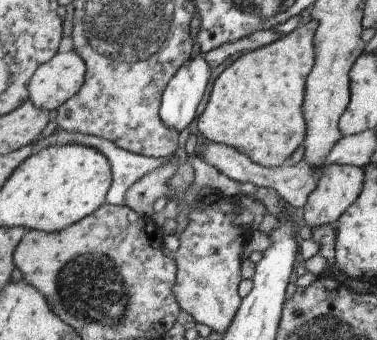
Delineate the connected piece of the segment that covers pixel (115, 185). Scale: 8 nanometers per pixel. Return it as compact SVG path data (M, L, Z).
M63 130L61 132L55 132L55 134L51 133L48 137L35 142L36 144L33 146L34 150L32 153L37 152L39 149L45 148L47 145L67 143L89 145L90 147L96 148L99 152L102 152L102 155L109 161L110 171L113 176L104 198L105 202L110 205L123 205L123 195L125 194L127 188L133 184L133 182L139 180L139 178L147 173L150 173L152 170L166 165L174 156L173 152L161 158L144 157L143 155L136 155L130 153L129 151L123 150L122 148L117 148L117 146L110 143L108 140L91 135L82 135L81 133L68 133Z

